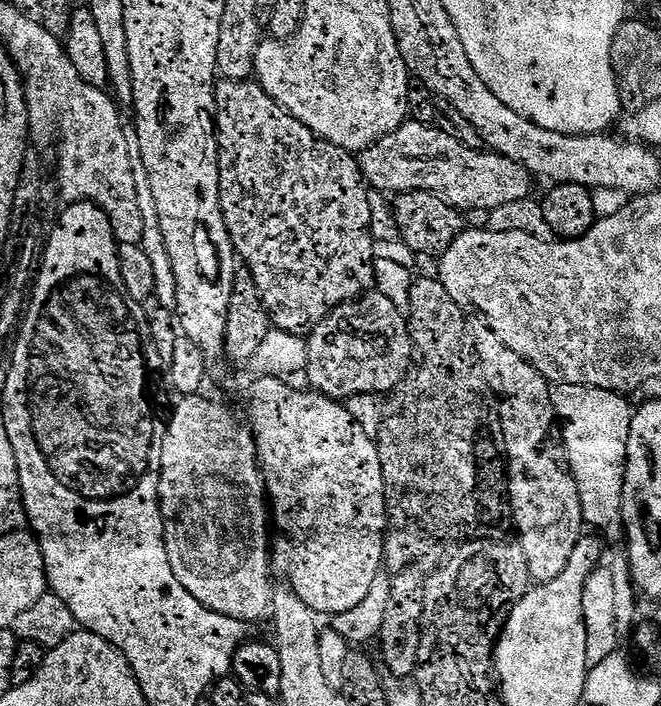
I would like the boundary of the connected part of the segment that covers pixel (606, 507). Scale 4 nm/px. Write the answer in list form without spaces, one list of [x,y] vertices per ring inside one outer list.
[[[562,384],[555,387],[552,404],[562,427],[565,457],[579,488],[585,523],[593,526],[597,520],[624,520],[622,490],[634,415],[629,399],[601,388]]]

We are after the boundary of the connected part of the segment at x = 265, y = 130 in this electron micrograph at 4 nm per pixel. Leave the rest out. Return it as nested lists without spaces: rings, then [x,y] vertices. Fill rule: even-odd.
[[[221,79],[216,84],[216,141],[220,147],[220,209],[228,227],[228,233],[236,247],[236,255],[248,268],[260,291],[261,302],[271,320],[271,327],[277,333],[308,334],[326,319],[340,304],[364,295],[373,287],[374,237],[372,238],[372,204],[368,201],[369,189],[360,172],[360,161],[355,155],[338,146],[318,139],[298,118],[294,118],[266,90],[256,82]]]

